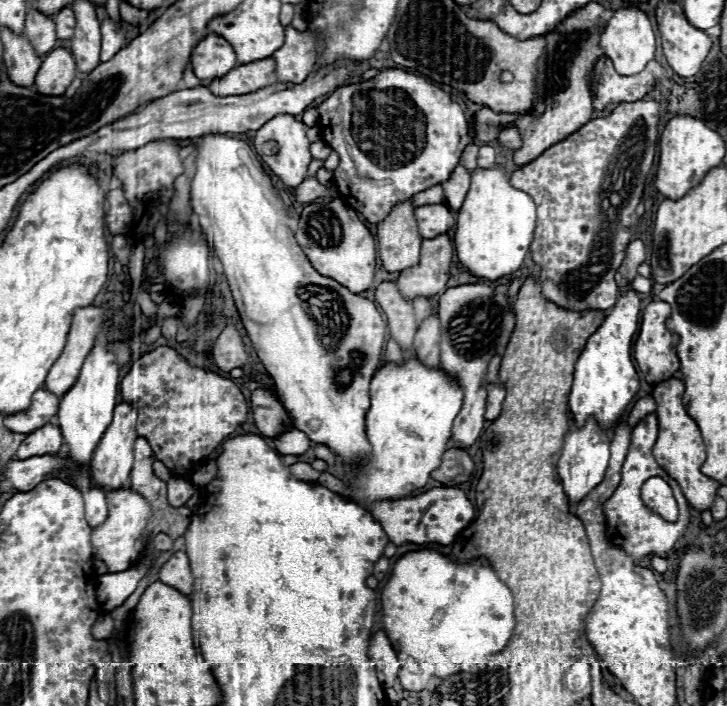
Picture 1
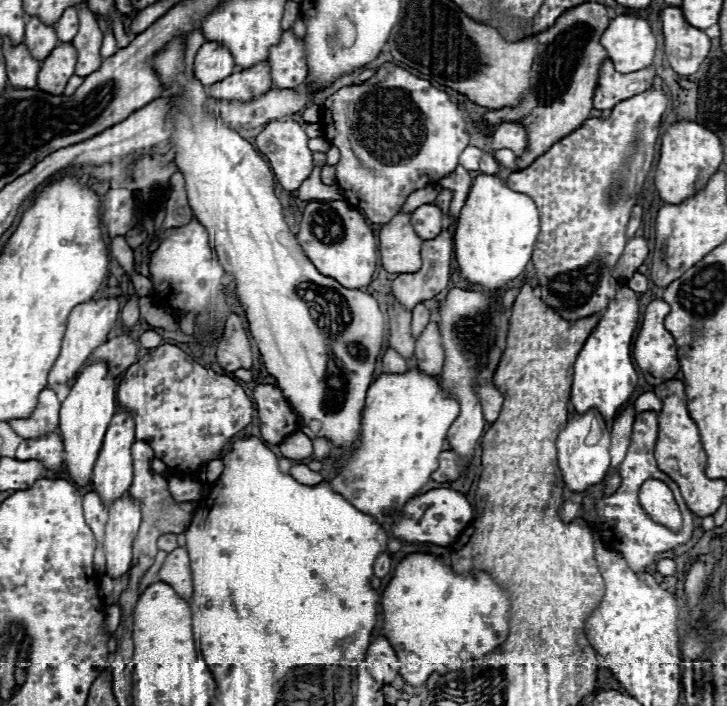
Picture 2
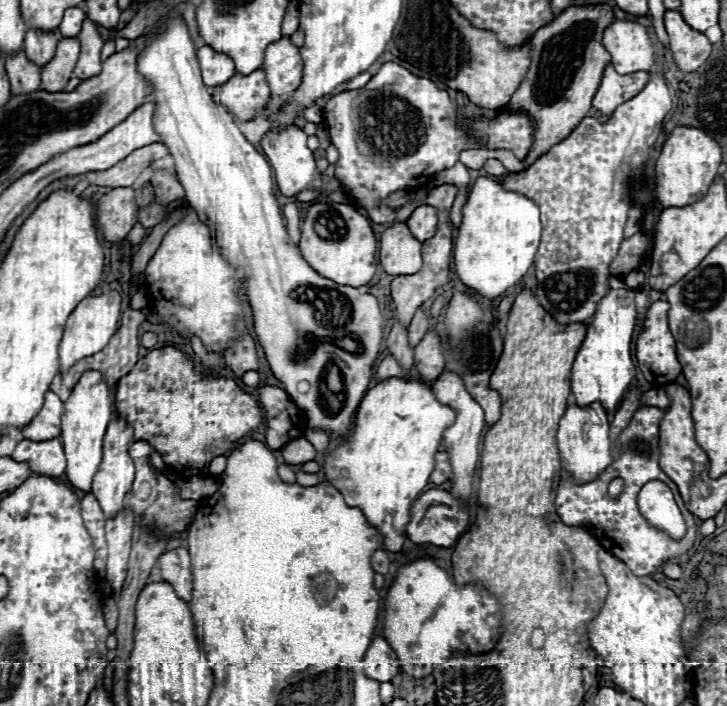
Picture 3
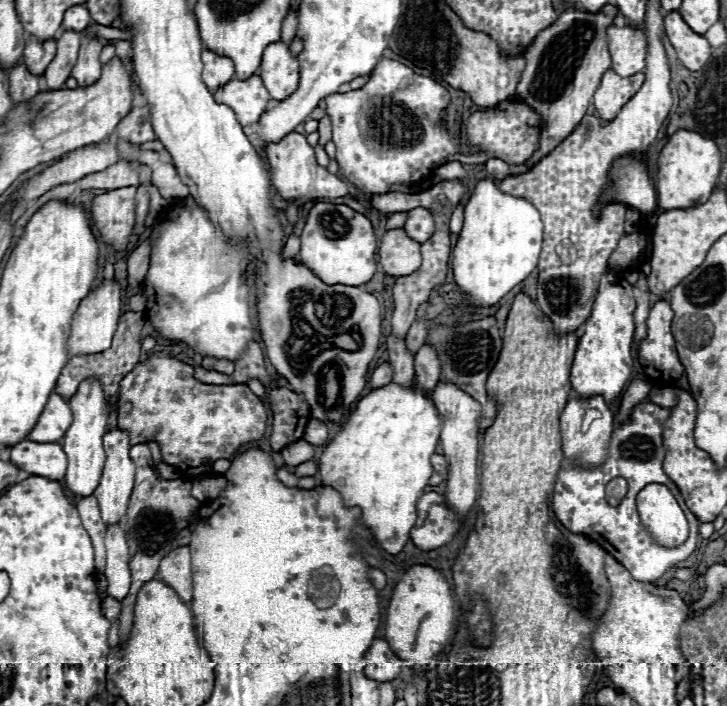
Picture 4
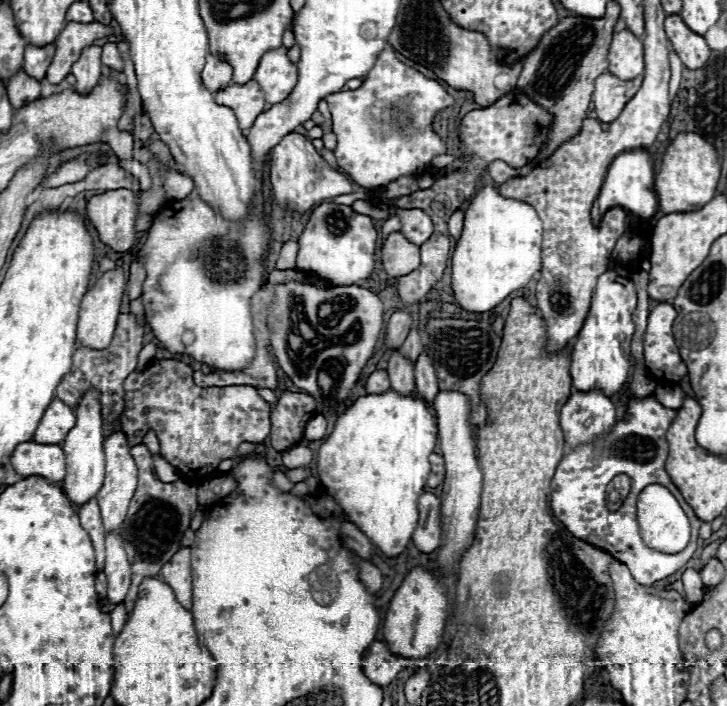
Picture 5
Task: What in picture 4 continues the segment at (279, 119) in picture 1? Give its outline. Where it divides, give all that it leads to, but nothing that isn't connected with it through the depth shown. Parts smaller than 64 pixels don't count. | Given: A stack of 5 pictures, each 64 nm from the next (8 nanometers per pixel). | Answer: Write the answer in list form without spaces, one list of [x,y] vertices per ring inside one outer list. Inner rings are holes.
[[[290,132],[280,142],[266,144],[266,156],[272,172],[272,184],[282,198],[316,200],[316,198],[336,198],[350,192],[350,186],[342,178],[338,178],[336,174],[330,174],[326,168],[316,164],[314,150],[308,146],[304,134]]]

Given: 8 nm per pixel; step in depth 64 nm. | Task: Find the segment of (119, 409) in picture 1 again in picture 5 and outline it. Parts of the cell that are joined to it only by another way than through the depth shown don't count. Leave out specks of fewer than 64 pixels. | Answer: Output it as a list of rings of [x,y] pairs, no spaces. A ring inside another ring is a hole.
[[[114,432],[114,434],[106,436],[104,452],[106,452],[106,478],[104,478],[104,484],[102,484],[100,492],[96,494],[96,502],[100,506],[104,528],[108,532],[114,532],[124,522],[128,504],[130,504],[132,494],[136,490],[136,464],[130,456],[130,444],[128,444],[128,440],[122,432]]]

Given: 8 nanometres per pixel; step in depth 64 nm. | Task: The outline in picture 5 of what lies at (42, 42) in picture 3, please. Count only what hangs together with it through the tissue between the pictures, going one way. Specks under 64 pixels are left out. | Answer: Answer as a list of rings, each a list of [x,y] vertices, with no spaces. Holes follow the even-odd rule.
[[[48,44],[44,48],[32,48],[26,46],[24,50],[24,72],[36,80],[44,80],[46,70],[54,56],[54,44]]]

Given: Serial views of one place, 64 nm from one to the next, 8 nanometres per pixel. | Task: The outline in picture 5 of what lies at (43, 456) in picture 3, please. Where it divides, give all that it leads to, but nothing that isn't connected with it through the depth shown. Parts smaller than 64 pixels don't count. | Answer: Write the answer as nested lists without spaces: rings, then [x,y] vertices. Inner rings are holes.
[[[18,444],[10,456],[10,466],[24,478],[42,476],[52,484],[64,480],[66,458],[58,444]]]

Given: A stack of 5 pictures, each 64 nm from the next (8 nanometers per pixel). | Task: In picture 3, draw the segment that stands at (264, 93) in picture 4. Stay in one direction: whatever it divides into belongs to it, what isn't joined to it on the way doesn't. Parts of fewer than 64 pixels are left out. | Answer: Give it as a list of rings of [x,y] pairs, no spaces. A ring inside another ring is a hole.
[[[260,66],[256,72],[248,76],[232,76],[222,86],[212,88],[212,96],[240,120],[250,120],[256,114],[256,110],[262,108],[270,98],[264,68]]]

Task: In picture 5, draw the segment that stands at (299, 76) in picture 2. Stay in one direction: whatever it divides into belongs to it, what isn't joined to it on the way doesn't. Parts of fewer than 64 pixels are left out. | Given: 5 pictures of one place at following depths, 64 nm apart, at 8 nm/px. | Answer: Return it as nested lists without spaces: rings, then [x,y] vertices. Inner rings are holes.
[[[280,46],[262,56],[254,80],[258,80],[258,84],[262,86],[266,100],[270,104],[278,104],[294,90],[298,82],[298,68],[288,60],[286,48]]]

